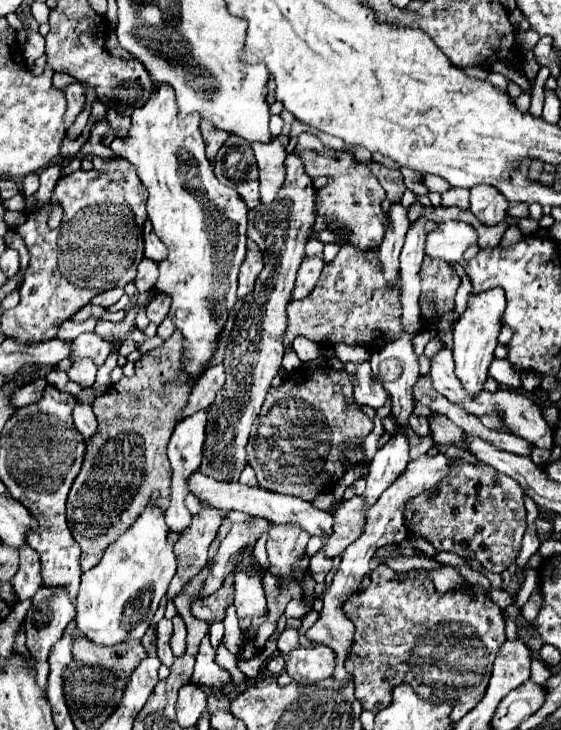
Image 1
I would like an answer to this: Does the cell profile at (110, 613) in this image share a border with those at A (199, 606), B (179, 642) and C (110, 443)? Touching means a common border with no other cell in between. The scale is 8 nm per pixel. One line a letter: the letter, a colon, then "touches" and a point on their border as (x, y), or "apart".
A: apart
B: apart
C: touches (129, 527)

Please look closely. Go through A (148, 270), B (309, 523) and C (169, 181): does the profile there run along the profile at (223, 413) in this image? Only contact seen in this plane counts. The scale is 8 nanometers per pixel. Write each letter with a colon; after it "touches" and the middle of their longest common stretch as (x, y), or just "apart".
A: apart
B: touches (216, 478)
C: touches (247, 224)

